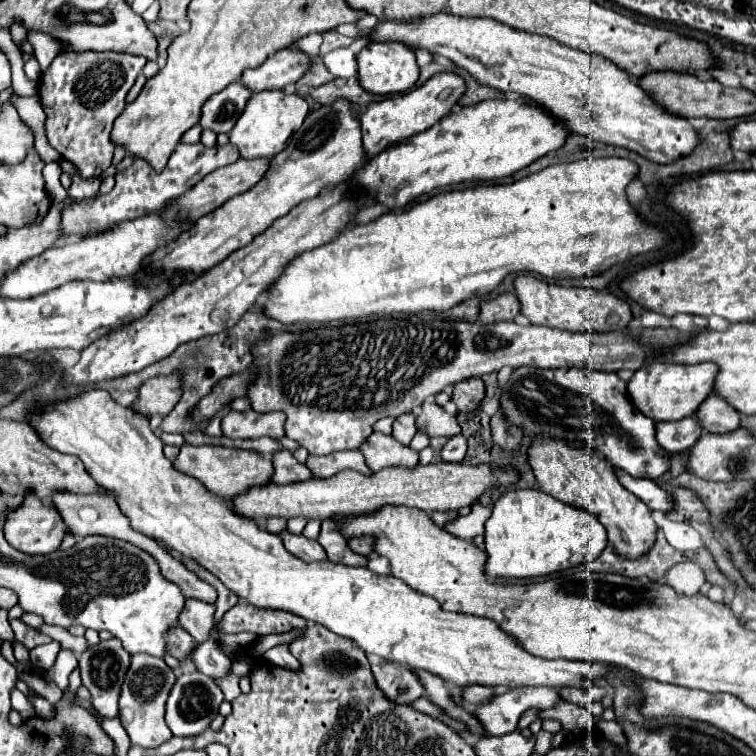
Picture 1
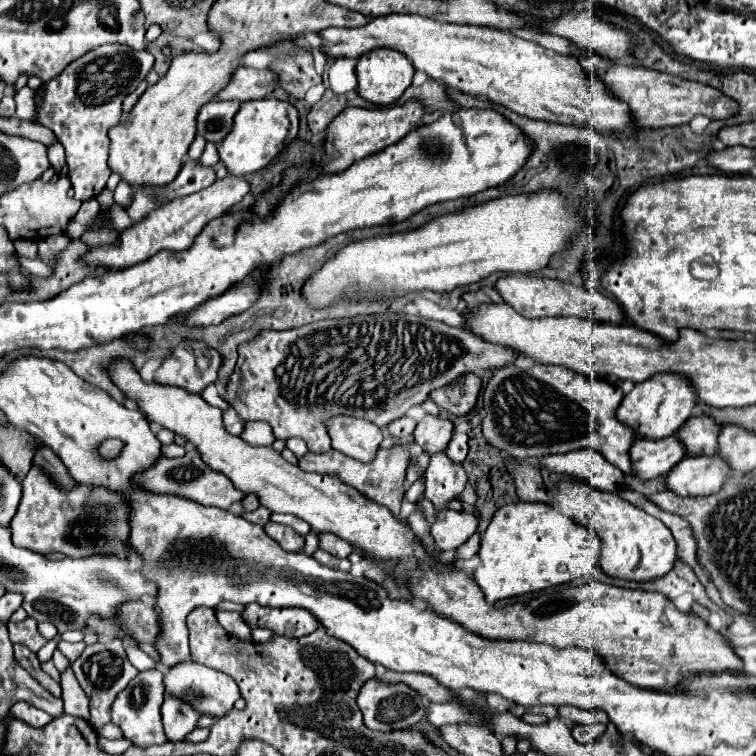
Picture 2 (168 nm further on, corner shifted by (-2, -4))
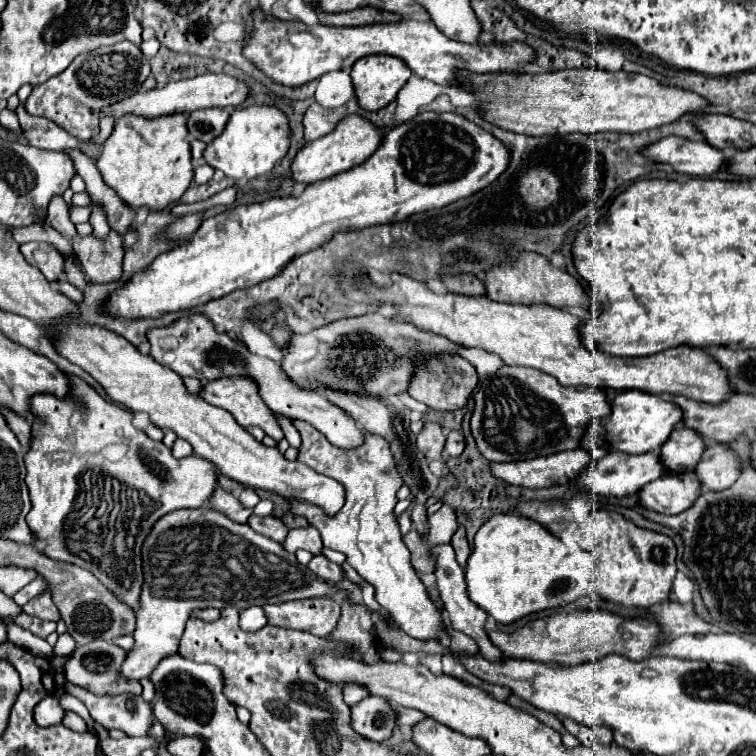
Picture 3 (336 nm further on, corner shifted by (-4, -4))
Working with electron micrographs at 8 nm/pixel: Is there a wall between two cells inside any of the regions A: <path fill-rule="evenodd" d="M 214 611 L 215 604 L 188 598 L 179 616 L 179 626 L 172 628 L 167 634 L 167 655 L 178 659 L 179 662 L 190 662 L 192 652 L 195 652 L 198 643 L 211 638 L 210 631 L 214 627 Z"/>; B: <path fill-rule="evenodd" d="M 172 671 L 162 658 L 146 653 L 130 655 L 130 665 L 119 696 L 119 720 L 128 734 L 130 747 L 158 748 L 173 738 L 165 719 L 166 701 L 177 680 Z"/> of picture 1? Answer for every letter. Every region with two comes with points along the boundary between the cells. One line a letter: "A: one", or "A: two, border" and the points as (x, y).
A: two, border (179, 626), (186, 630), (197, 643)
B: one

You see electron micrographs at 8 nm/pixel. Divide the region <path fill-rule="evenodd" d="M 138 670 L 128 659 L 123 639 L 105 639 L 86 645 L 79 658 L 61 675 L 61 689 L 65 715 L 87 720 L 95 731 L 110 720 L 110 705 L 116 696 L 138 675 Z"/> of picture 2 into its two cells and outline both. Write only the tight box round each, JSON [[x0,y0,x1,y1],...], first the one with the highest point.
[[71,639,139,731],[61,664,90,720]]

